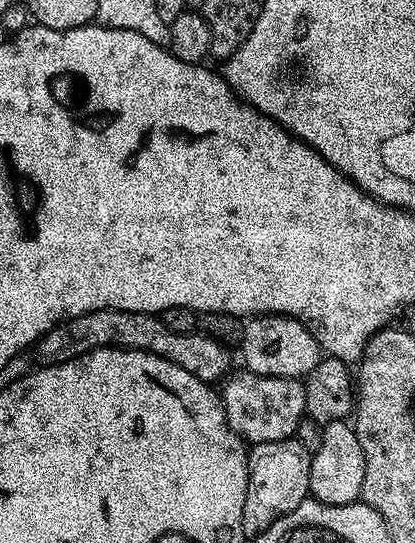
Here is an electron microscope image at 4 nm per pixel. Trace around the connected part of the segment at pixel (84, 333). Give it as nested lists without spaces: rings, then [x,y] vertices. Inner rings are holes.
[[[101,309],[73,317],[60,325],[55,325],[36,342],[39,362],[42,365],[68,363],[68,359],[76,359],[85,353],[97,349],[139,349],[152,355],[160,355],[176,367],[184,367],[196,379],[207,383],[218,383],[231,372],[230,353],[227,346],[216,339],[206,336],[201,331],[193,333],[177,333],[169,329],[161,316],[152,313],[129,313],[119,309]]]

